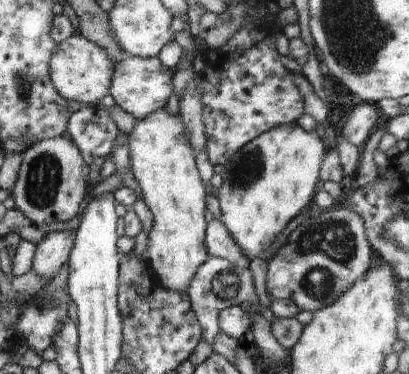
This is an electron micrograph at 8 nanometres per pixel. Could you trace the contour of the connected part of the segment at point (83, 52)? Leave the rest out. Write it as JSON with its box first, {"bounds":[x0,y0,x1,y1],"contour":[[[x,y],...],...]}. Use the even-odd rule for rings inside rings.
{"bounds":[50,35,115,105],"contour":[[[73,35],[57,46],[57,51],[50,64],[50,71],[52,82],[57,86],[57,92],[65,100],[96,105],[108,94],[115,72],[115,64],[107,51],[98,44],[86,40],[81,35]]]}

